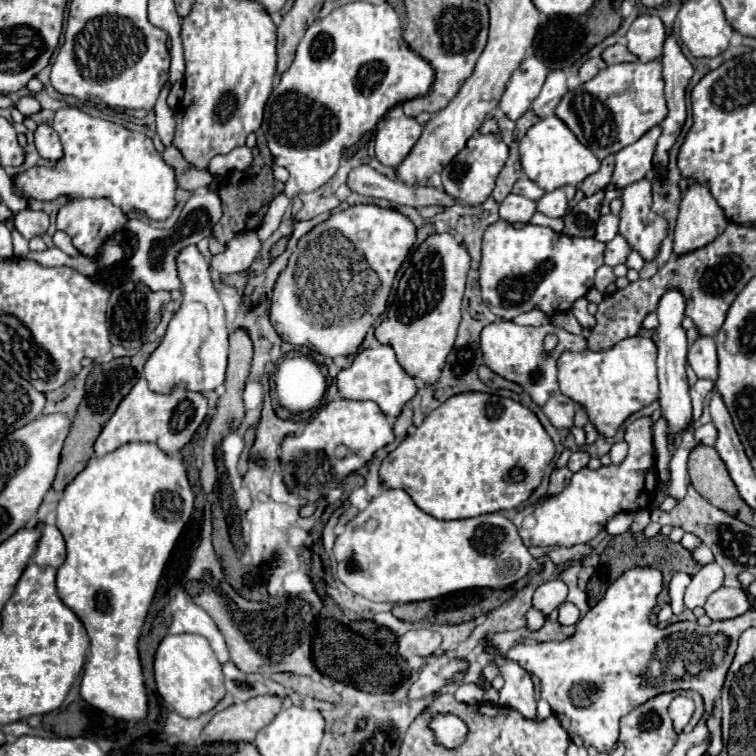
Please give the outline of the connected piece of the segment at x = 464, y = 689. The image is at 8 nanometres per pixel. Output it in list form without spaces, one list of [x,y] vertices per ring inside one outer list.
[[[463,684],[455,692],[455,698],[465,704],[479,704],[483,700],[483,694],[485,694],[485,690],[479,684]]]

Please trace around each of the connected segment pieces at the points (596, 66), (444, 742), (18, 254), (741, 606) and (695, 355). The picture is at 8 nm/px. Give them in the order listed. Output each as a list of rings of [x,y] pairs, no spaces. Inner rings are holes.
[[[589,58],[581,68],[579,68],[579,80],[587,82],[591,80],[599,70],[603,70],[607,64],[601,58]]]
[[[433,714],[429,718],[429,730],[433,732],[437,744],[453,750],[465,742],[467,728],[465,722],[453,714]]]
[[[15,228],[11,230],[11,236],[13,236],[13,252],[15,252],[15,258],[25,258],[27,252],[29,252],[27,240]]]
[[[721,586],[707,598],[705,612],[711,620],[729,620],[745,614],[749,610],[749,596],[745,588]]]
[[[699,336],[689,346],[689,364],[695,368],[695,374],[699,378],[717,380],[717,352],[715,352],[715,340],[711,336]]]

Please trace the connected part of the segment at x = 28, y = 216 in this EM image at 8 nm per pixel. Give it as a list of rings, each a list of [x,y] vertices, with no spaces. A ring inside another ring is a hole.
[[[21,210],[15,214],[15,228],[31,240],[33,236],[41,236],[49,228],[49,216],[43,210]]]

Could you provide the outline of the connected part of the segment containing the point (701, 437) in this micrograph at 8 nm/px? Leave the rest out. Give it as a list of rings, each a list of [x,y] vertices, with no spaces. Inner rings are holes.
[[[703,424],[701,428],[695,430],[695,440],[697,444],[705,444],[705,446],[713,446],[717,438],[717,430],[713,424]]]

